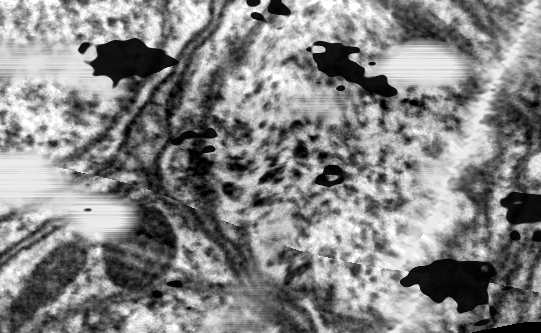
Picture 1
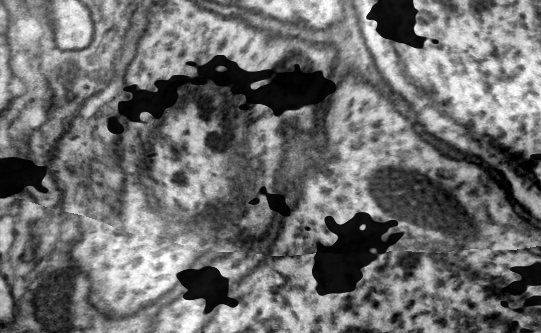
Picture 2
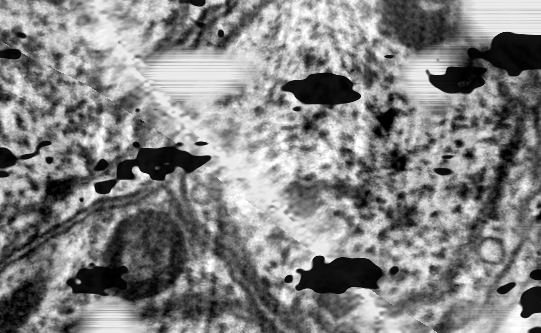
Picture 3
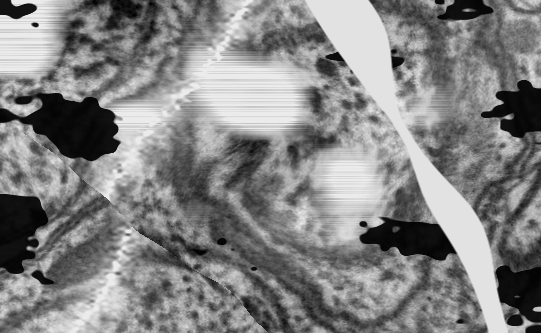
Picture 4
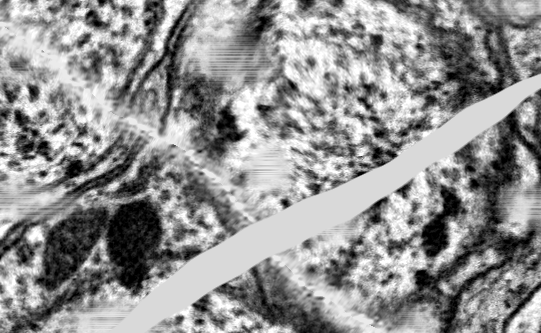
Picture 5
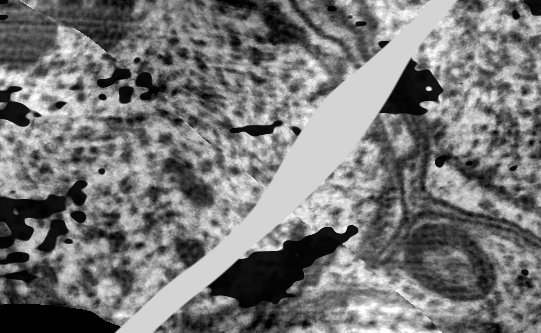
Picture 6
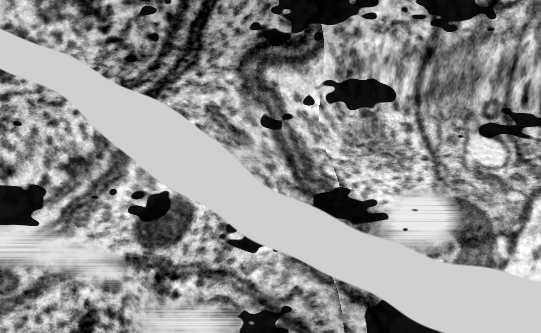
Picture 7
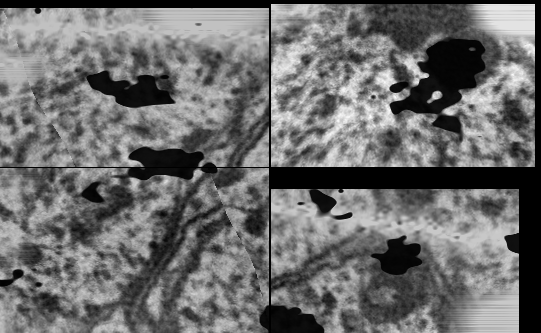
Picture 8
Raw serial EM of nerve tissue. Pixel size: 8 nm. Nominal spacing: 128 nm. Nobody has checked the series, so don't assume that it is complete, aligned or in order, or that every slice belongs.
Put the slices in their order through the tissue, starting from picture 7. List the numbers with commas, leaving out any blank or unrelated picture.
7, 2, 4, 5, 1, 3, 6, 8

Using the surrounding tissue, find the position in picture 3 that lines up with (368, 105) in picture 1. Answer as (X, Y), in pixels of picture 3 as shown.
(367, 97)

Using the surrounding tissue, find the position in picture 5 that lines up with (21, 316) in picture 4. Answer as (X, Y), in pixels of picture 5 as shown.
(39, 299)

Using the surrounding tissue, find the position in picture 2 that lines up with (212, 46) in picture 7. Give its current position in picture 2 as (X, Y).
(354, 37)

